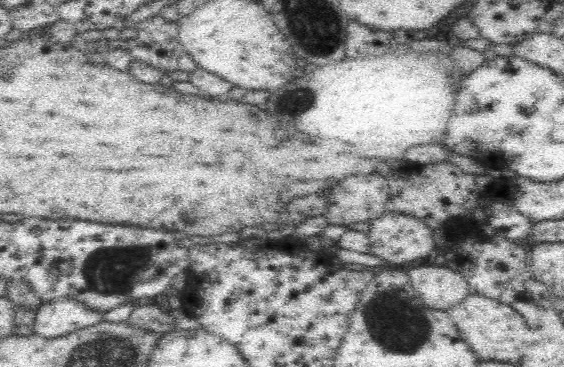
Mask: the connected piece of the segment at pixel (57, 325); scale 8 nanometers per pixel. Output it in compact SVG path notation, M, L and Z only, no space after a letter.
M59 298L49 303L40 303L34 320L34 334L44 339L67 336L73 331L96 325L103 314L81 306L81 302Z

